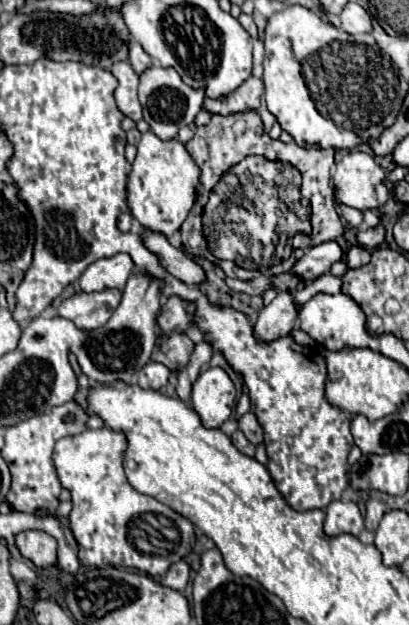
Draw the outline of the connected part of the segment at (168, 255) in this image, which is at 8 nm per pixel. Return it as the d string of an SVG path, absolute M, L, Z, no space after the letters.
M143 232L143 244L159 258L159 264L177 280L185 284L201 284L205 280L205 272L197 266L185 252L177 250L169 244L169 240L159 232Z

